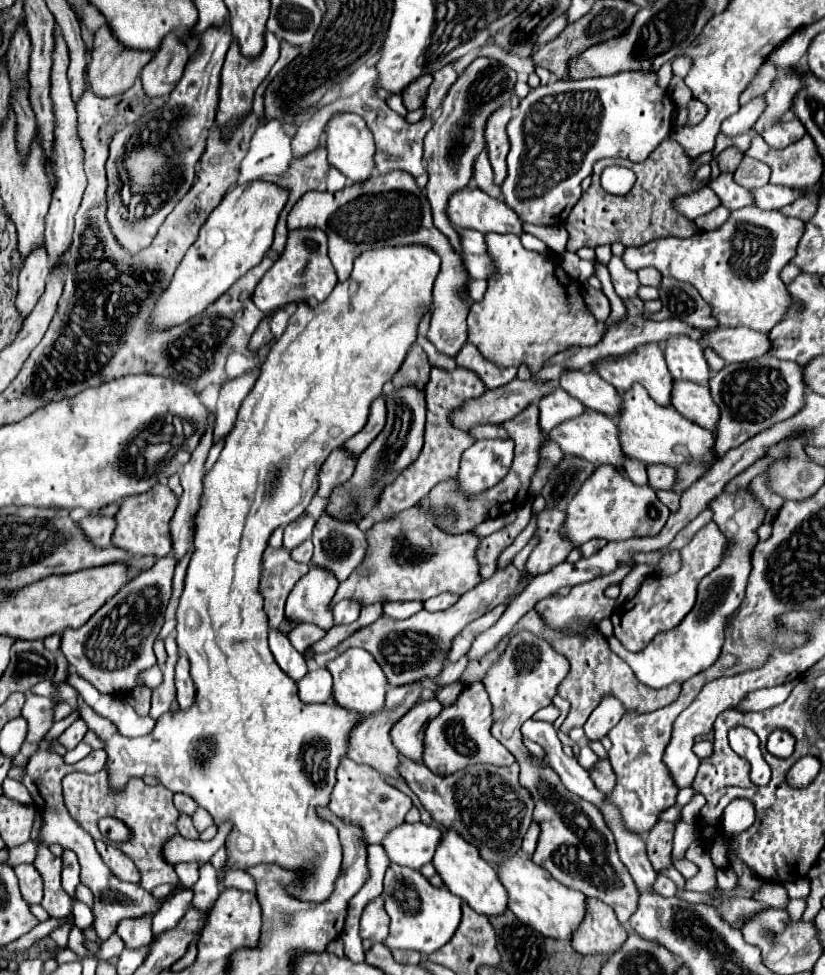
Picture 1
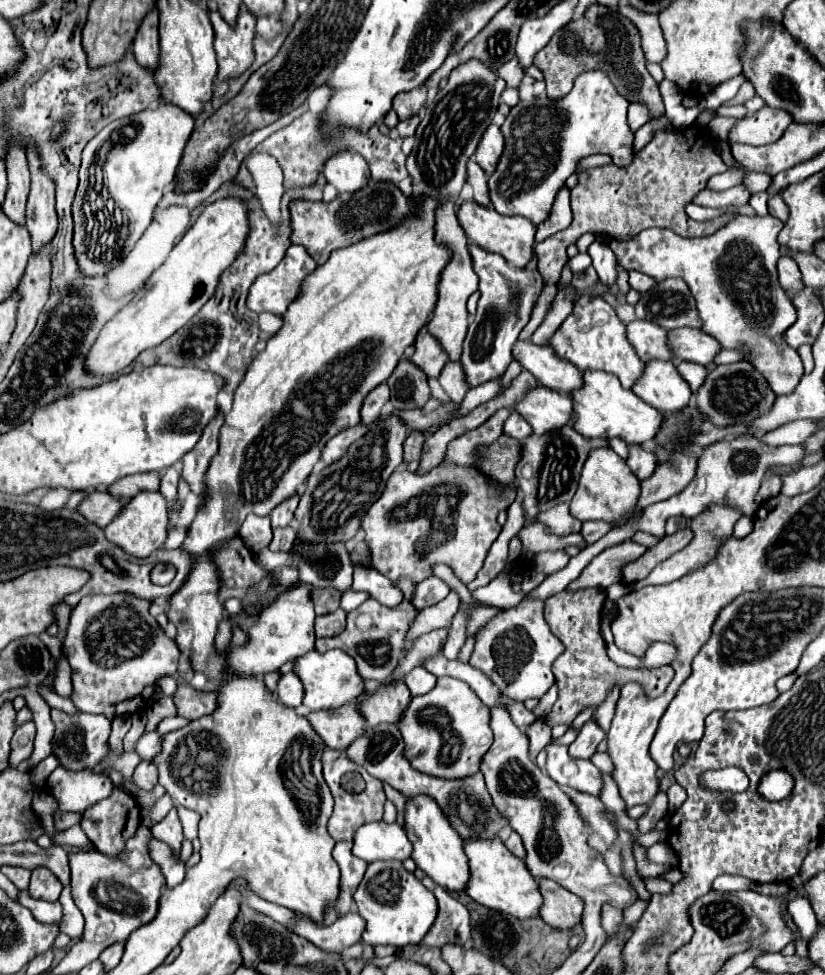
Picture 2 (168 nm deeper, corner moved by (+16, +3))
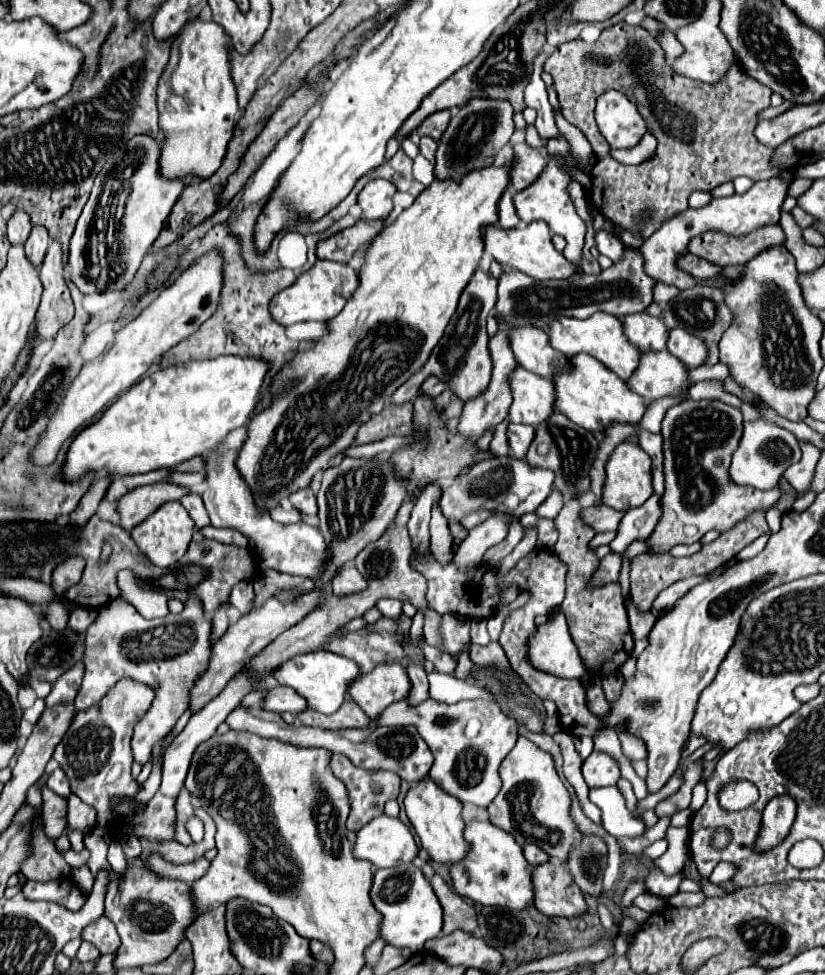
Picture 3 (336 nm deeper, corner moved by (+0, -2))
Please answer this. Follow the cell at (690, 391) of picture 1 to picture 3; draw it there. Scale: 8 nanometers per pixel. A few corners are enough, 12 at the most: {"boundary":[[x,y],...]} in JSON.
{"boundary":[[668,351],[640,353],[626,385],[650,403],[682,393],[688,373]]}

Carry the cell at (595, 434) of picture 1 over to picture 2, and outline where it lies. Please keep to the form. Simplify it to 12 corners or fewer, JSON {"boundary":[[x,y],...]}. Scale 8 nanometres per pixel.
{"boundary":[[534,388],[514,410],[536,436],[574,424],[572,398]]}

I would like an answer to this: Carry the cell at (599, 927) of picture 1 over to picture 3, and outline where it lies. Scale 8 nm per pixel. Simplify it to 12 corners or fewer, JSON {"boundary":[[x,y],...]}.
{"boundary":[[532,865],[534,907],[582,917],[586,901],[568,869]]}

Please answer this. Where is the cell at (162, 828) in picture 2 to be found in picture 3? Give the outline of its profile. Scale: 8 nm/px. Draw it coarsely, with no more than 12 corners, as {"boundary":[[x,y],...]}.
{"boundary":[[182,789],[176,811],[182,817],[190,817],[194,813],[190,805],[190,795]]}

